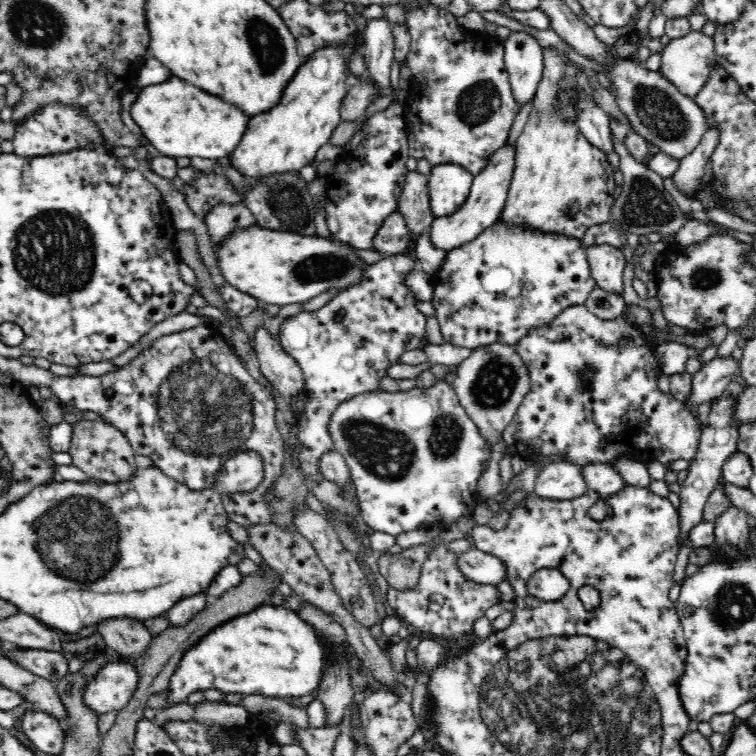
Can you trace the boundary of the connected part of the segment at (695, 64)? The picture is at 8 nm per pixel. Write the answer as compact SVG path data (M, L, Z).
M692 31L686 36L671 39L671 41L665 45L661 53L658 72L664 75L672 84L676 85L682 94L690 98L695 98L706 84L710 70L712 70L716 64L715 42L713 38L704 35L702 31Z

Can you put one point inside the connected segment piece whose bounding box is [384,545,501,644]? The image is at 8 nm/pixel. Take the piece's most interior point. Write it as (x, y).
(444, 604)

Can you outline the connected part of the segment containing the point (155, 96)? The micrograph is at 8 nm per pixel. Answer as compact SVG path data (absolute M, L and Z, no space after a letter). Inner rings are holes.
M172 74L166 82L158 86L141 88L130 112L149 143L161 154L173 159L198 156L214 161L214 158L222 160L224 156L230 156L240 144L250 120L246 114L242 114L242 110L230 106L230 102L206 94Z

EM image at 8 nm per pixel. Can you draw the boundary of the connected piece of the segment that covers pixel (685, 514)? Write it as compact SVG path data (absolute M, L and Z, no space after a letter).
M720 396L714 400L711 406L711 412L708 417L708 424L701 430L699 436L699 444L697 453L690 461L690 468L683 484L679 497L681 504L679 506L680 534L679 537L684 538L684 542L688 542L688 532L690 528L694 528L698 522L702 522L702 510L710 493L717 487L719 481L722 480L721 469L732 452L737 450L737 442L739 439L739 428L734 423L734 396Z

